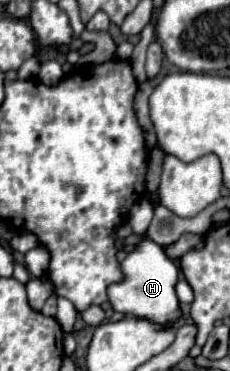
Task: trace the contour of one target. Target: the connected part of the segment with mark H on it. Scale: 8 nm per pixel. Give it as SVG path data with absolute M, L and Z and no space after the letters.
M143 239L137 245L137 251L129 253L127 259L121 263L121 269L125 273L125 281L115 283L107 289L109 301L115 311L135 317L147 317L155 323L173 323L181 317L179 299L173 289L177 283L177 265L163 253L161 245Z

